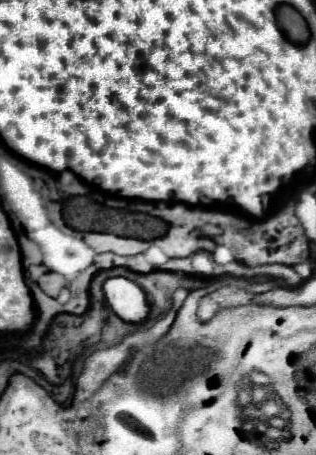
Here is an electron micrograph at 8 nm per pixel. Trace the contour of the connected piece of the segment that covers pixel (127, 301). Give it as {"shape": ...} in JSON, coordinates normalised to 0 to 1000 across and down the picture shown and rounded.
{"shape":[[[386,607],[342,611],[323,624],[323,637],[329,637],[342,673],[392,708],[449,708],[468,695],[475,677],[462,668],[462,651],[443,637],[443,629],[430,629],[418,615]]]}

